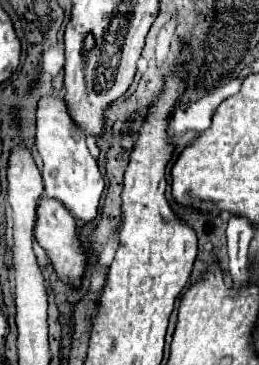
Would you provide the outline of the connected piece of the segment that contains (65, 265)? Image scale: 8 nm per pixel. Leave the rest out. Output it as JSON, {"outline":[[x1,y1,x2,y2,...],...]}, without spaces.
{"outline":[[42,196,42,200,38,200,34,236,36,236,38,244,46,250,58,278,62,278,64,282,68,282,72,286,78,286,80,278,84,274,84,268,86,268,86,256,84,256,84,248,76,236,76,220,70,216,70,212,66,212,66,206,58,204,58,200]]}

